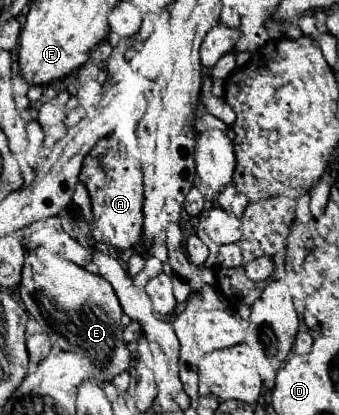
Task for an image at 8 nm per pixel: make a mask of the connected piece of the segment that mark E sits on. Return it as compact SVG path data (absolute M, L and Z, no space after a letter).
M36 247L26 253L26 263L24 263L18 287L20 287L22 305L26 307L30 317L34 317L38 321L40 329L46 335L50 335L50 339L58 347L74 351L74 353L82 353L86 371L90 377L96 377L98 381L110 381L118 373L122 373L130 367L130 353L126 349L126 343L122 341L122 329L124 329L120 323L122 307L118 303L118 297L116 297L112 285L102 275L92 273L86 267L80 267L80 265L52 253L46 247Z

